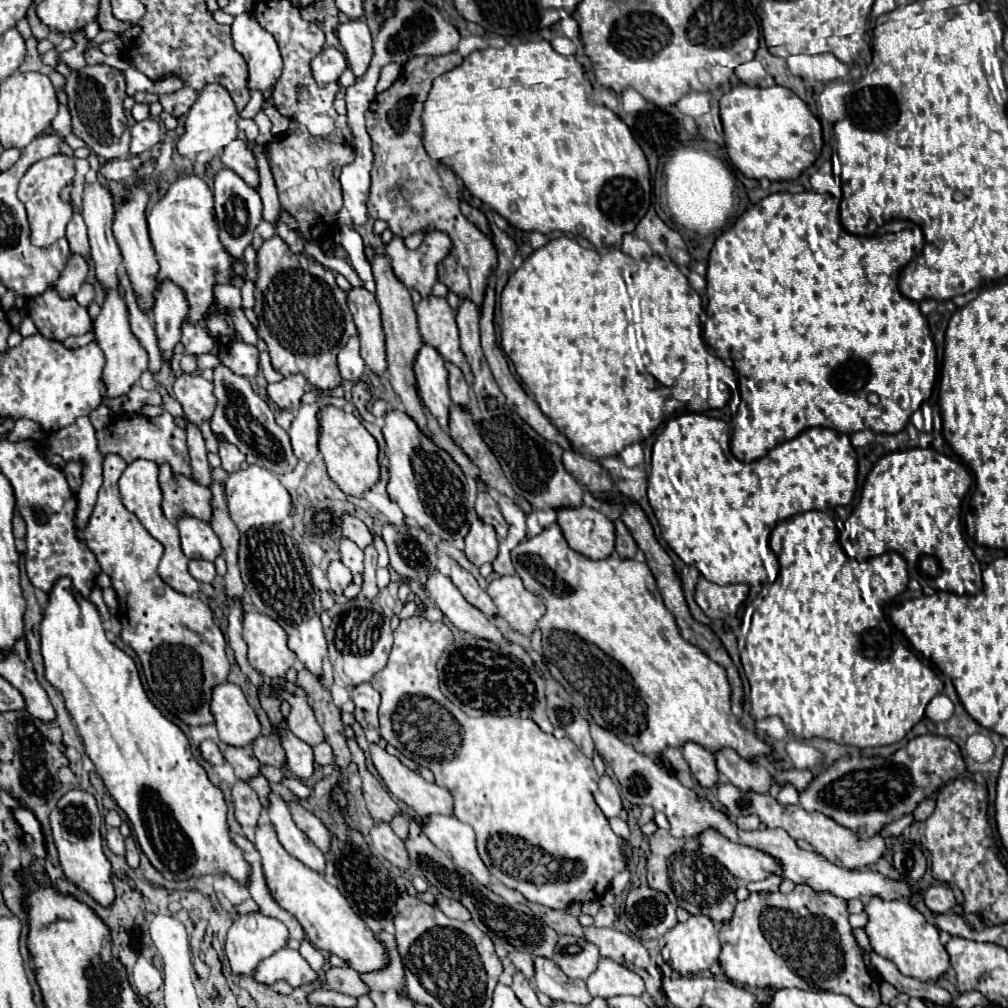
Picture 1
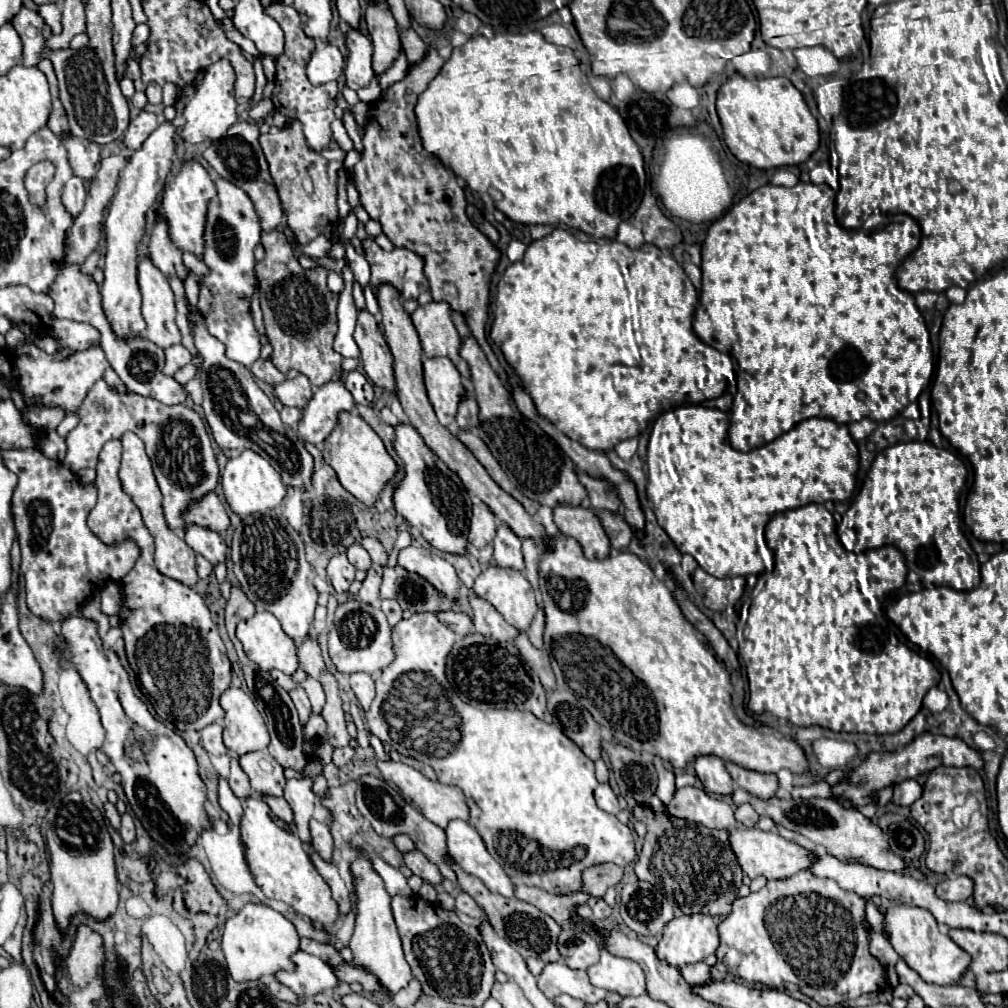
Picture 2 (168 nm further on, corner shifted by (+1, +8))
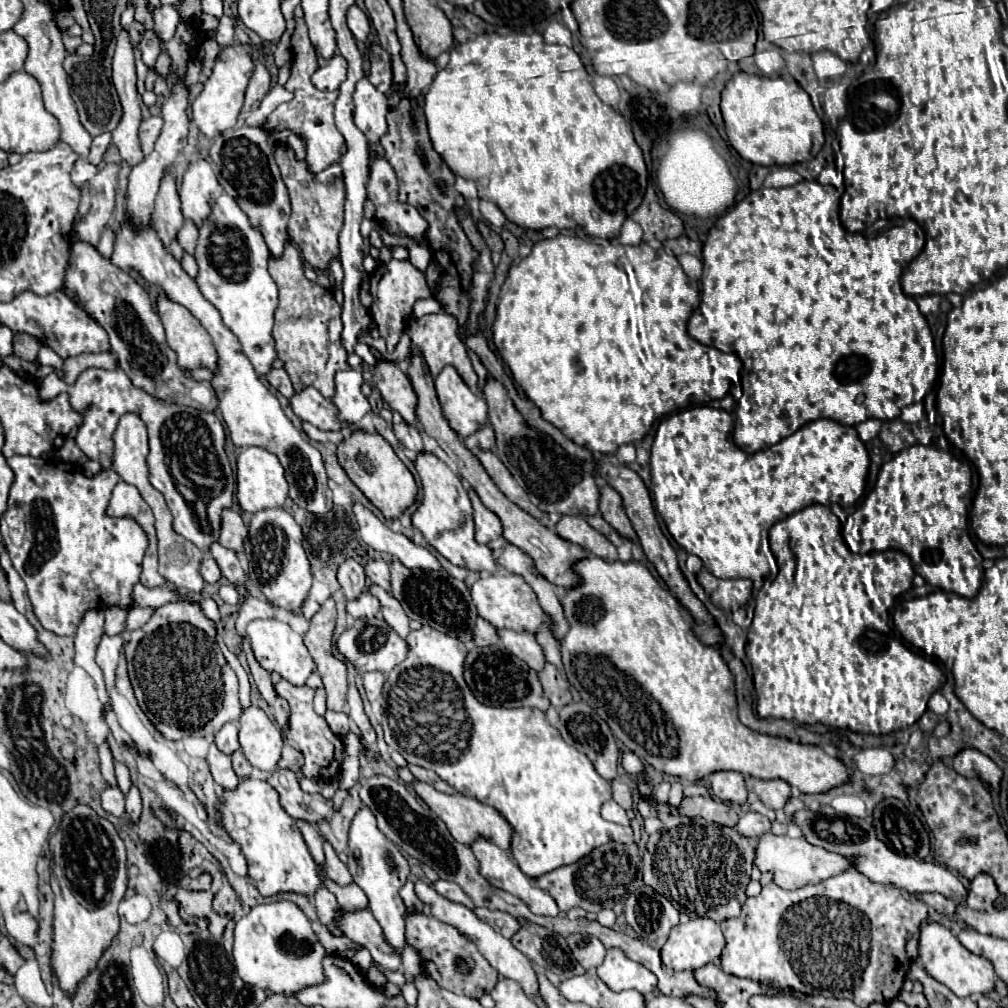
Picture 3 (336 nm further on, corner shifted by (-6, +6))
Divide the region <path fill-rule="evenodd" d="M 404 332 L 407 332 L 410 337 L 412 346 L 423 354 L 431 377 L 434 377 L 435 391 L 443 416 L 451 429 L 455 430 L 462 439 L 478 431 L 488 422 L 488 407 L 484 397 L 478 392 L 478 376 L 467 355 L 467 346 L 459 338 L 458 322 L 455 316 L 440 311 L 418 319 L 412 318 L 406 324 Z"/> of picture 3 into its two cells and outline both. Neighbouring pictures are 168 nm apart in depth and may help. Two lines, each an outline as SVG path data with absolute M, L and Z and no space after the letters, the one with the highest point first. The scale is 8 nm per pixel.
M440 311L435 314L427 314L418 319L412 318L406 324L404 332L407 332L410 337L413 343L412 346L423 354L423 359L430 370L431 377L437 377L444 366L454 366L465 381L465 384L467 384L467 387L474 392L479 391L478 376L475 374L476 372L471 365L472 362L467 355L467 346L459 338L458 322L455 316L445 311Z
M444 366L434 377L434 386L443 416L459 437L465 439L488 422L484 397L467 387L454 366Z

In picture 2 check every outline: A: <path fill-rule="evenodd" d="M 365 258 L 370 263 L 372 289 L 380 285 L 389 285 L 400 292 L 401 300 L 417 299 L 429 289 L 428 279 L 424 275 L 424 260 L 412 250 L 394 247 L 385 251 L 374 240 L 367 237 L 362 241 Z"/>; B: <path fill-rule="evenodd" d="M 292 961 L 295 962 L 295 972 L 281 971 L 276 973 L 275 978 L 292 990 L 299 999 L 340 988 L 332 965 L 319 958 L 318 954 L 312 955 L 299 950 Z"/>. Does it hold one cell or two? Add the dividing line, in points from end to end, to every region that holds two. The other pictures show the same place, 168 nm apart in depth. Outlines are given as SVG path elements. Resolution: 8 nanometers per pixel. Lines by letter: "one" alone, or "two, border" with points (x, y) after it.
A: one
B: one

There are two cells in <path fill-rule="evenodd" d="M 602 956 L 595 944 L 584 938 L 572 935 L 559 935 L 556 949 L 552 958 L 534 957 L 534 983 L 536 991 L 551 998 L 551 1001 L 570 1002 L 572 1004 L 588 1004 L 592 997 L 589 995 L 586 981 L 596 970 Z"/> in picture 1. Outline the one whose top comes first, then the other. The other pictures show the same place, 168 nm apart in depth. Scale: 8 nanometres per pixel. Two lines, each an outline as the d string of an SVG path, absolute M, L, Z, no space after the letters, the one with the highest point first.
M559 935L552 957L558 967L570 979L587 981L596 970L602 956L595 944L572 935Z
M537 956L533 964L535 989L549 996L551 1001L583 1005L591 1002L586 981L566 977L552 958Z

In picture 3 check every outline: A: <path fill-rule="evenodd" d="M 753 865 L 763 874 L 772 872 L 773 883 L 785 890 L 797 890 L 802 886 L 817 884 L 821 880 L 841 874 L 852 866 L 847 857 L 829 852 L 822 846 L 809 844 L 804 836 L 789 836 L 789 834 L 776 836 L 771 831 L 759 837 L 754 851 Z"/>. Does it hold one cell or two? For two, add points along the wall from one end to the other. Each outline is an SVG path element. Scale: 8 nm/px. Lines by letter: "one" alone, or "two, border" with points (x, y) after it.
A: one

